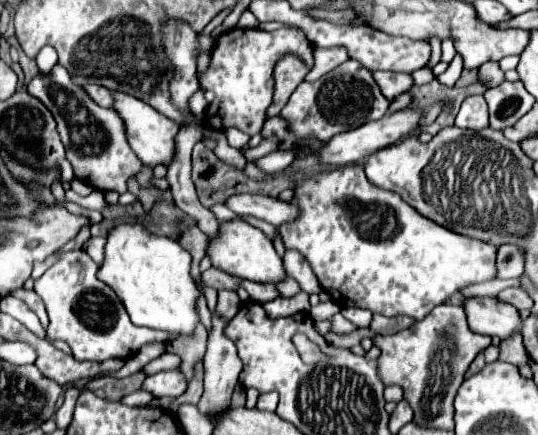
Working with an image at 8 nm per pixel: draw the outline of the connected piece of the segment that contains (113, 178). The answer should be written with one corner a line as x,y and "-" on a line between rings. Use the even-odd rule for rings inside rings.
56,64
50,74
38,74
28,84
28,92
54,114
62,144
66,146
66,158
70,160
76,178
100,192
128,192
128,180
140,174
144,162
130,148
124,120
118,116
118,112
112,108
100,108
60,64

